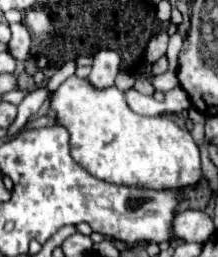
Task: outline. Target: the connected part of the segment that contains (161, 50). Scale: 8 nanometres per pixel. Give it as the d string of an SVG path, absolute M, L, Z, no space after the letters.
M159 32L159 34L151 36L151 40L149 40L149 44L147 44L147 54L145 54L145 58L147 58L149 64L155 64L155 62L165 54L165 50L167 50L167 40L169 40L167 32Z

